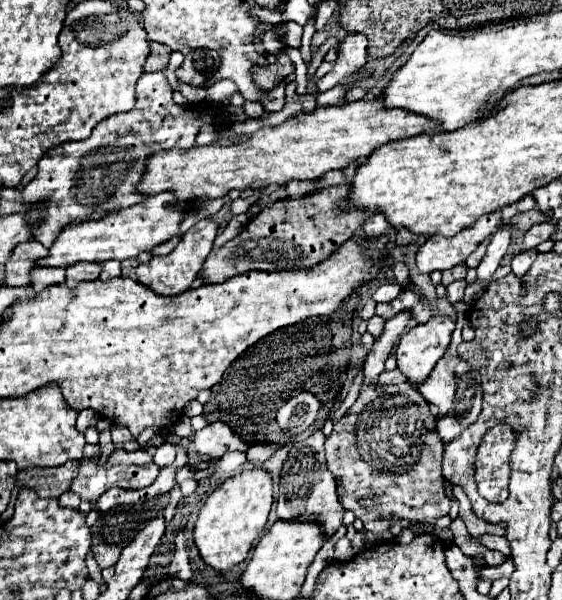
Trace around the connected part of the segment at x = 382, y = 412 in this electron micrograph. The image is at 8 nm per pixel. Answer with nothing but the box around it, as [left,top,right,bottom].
[324,311,450,535]

